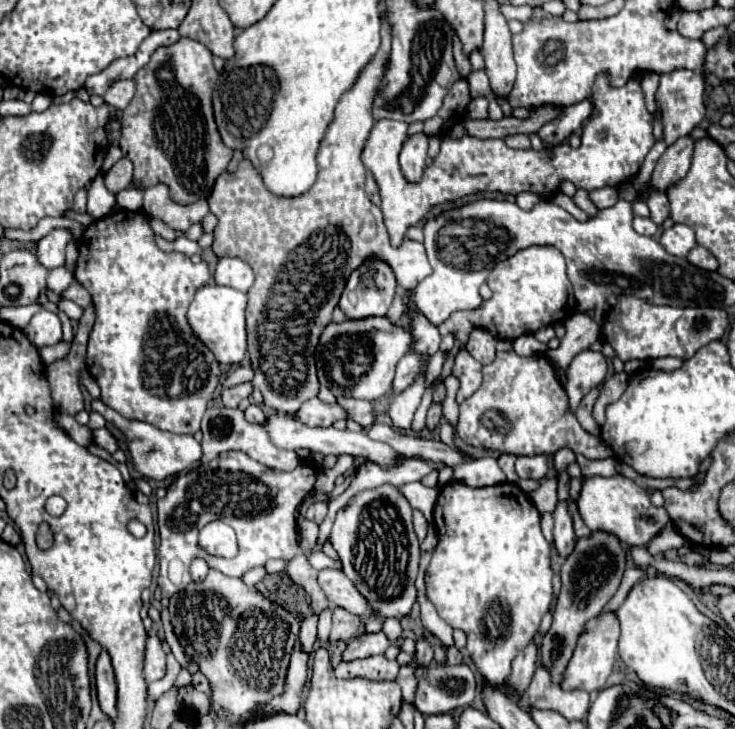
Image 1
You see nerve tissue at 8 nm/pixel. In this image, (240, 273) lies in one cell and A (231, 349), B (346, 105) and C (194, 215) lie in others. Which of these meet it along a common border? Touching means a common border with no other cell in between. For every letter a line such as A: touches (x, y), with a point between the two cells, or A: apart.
A: touches (228, 286)
B: touches (246, 263)
C: apart

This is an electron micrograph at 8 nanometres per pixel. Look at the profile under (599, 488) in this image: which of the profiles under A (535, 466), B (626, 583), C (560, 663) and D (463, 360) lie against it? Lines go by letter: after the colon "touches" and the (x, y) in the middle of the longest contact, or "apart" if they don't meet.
A: apart
B: apart
C: touches (612, 535)
D: apart

